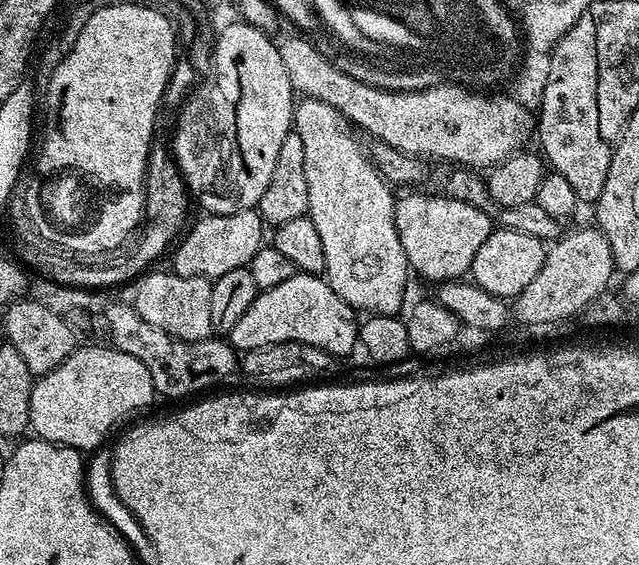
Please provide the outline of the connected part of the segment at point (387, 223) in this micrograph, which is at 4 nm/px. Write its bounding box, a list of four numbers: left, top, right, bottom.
[293,99,411,316]

